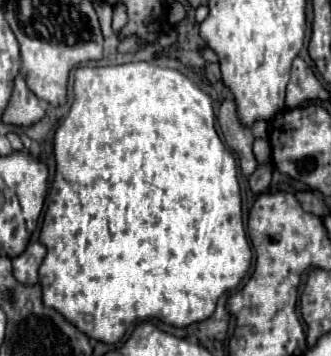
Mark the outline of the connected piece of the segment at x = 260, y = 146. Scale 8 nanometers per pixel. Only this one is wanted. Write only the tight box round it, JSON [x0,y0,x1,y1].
[253,139,271,163]

